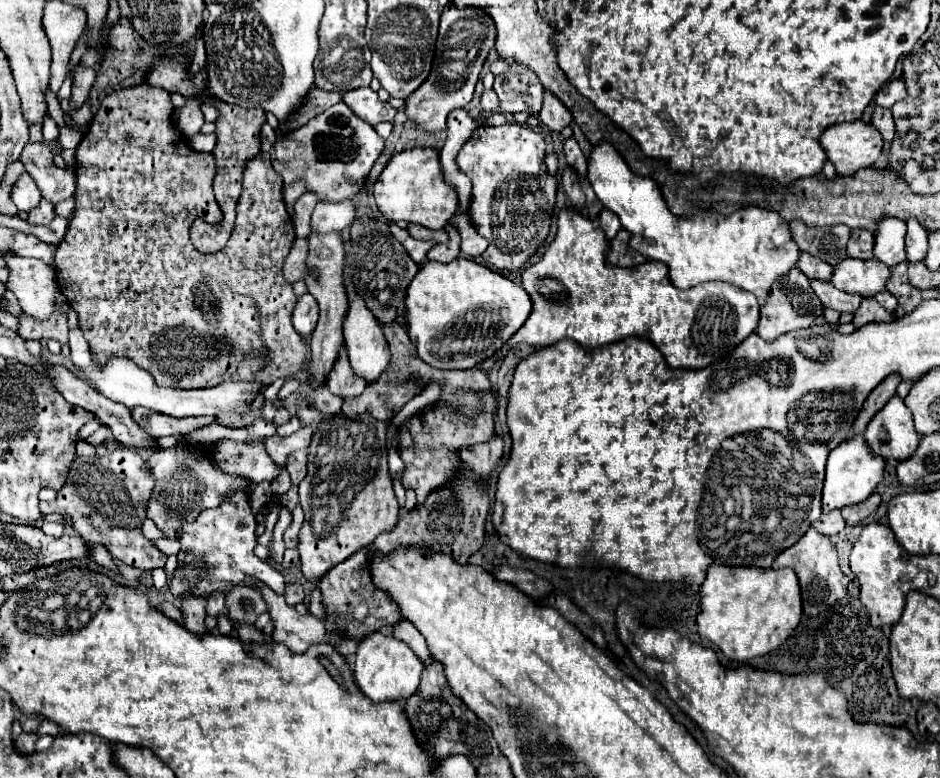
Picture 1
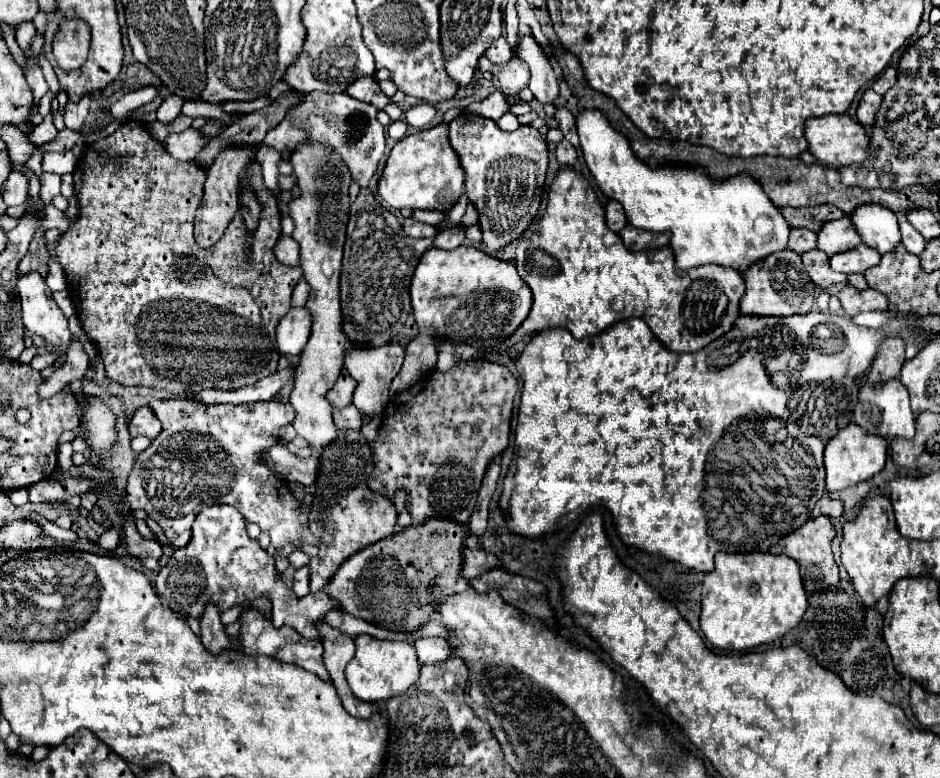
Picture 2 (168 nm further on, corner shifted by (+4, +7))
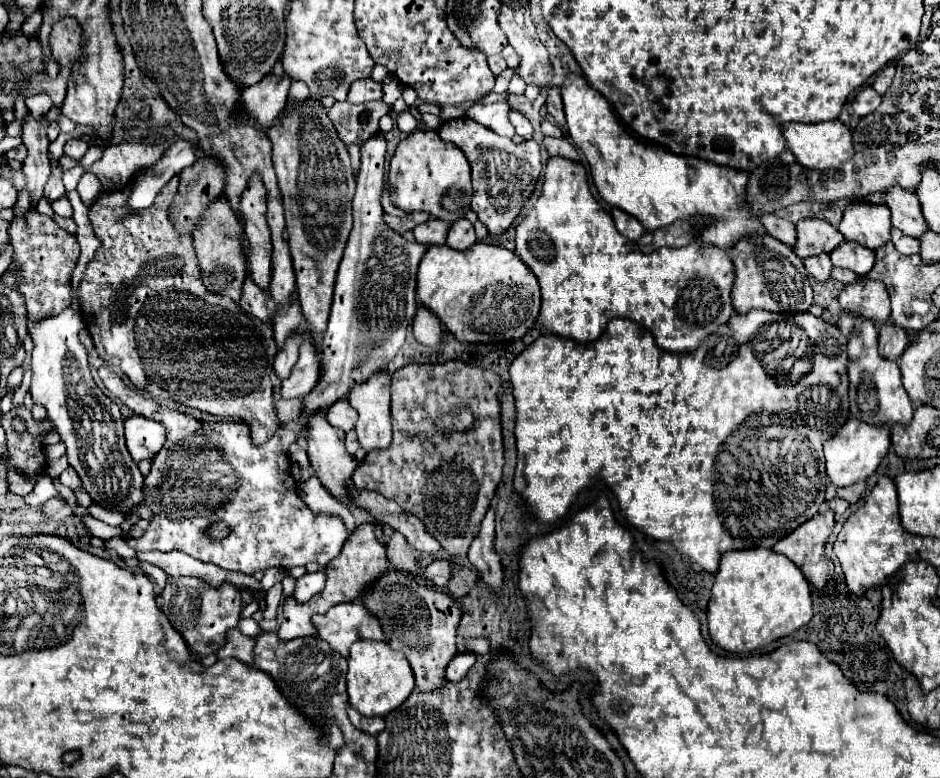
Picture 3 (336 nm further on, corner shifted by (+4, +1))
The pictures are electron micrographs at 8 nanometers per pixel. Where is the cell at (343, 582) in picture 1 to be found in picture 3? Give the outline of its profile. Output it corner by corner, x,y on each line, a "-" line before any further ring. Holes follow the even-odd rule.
388,569
368,585
368,589
360,597
360,603
370,615
380,621
392,649
406,653
418,689
438,689
446,683
446,661
450,661
450,657
454,657
454,653
458,651
456,629
464,613
458,597
436,591
420,573
414,577
404,571

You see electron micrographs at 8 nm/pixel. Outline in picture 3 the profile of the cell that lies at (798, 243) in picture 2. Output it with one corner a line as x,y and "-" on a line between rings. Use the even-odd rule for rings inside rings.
762,215
762,221
766,221
766,229
770,229
772,237
776,237
778,241
784,241
790,247
796,245
796,225
794,223
786,219
778,219
776,215

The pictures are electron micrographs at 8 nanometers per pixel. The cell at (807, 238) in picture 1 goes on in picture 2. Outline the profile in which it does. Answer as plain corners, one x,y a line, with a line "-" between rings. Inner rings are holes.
824,205
818,207
808,207
808,209
794,209
794,207
784,207
782,215
792,227
806,227
810,231
818,231
822,223
830,221
824,219

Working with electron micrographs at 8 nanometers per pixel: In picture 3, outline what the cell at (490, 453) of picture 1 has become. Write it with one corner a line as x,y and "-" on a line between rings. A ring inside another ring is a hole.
490,507
482,521
478,537
472,541
468,549
468,559
480,573
480,579
488,587
498,589
502,585
502,565
498,555
494,553
492,543
494,543
494,509

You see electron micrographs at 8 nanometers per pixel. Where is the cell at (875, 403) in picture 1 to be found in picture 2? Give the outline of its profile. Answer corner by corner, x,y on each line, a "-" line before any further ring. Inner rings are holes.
886,339
882,347
878,349
878,359
874,359
874,367
868,371
868,381
870,383
882,383
898,377
902,363
906,361
904,357
904,347
902,339

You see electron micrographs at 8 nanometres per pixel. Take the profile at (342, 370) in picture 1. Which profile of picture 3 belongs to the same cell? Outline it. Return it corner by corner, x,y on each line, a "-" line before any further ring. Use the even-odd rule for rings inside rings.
338,399
334,405
328,407
326,417
330,421
330,425
334,425
336,429
342,431
350,431
354,429
354,421
356,421
356,411
350,407
350,403
346,399

